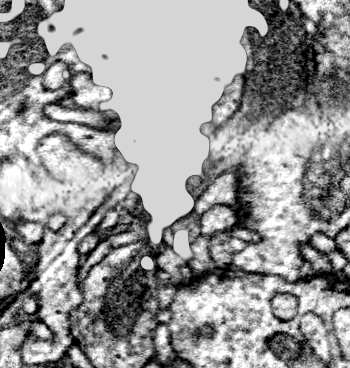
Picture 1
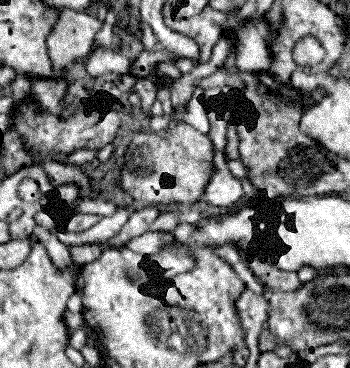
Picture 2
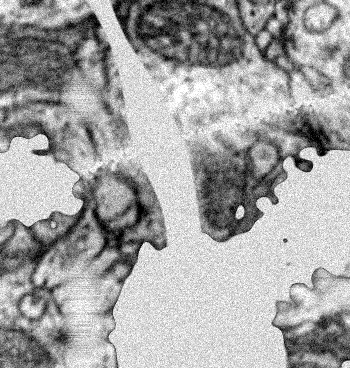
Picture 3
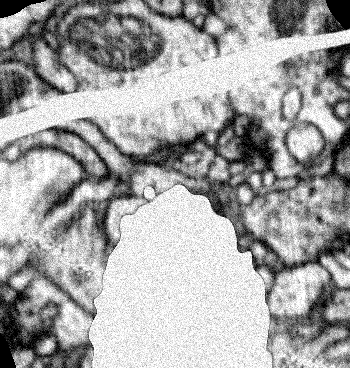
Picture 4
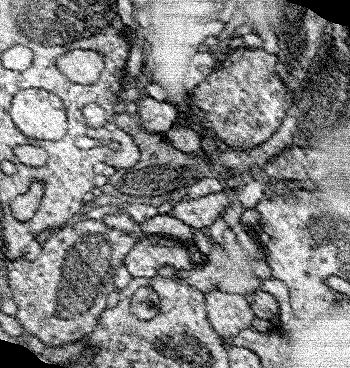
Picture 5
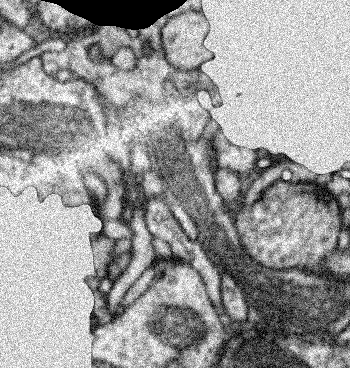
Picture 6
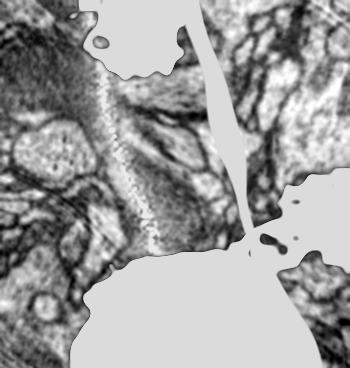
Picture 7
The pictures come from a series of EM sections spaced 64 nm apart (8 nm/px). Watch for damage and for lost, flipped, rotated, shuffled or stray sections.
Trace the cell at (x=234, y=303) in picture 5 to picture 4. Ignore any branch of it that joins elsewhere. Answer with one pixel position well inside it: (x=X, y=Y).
(x=169, y=62)

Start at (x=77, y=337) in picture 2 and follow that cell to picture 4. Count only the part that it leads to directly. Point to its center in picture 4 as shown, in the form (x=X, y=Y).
(x=191, y=10)

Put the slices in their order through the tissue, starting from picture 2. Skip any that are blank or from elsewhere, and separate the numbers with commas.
2, 4, 3, 1, 7, 6, 5

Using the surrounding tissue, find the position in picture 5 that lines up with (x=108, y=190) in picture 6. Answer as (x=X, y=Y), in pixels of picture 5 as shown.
(x=165, y=258)

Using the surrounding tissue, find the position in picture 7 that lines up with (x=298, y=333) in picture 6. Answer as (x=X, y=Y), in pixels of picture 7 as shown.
(x=47, y=42)

